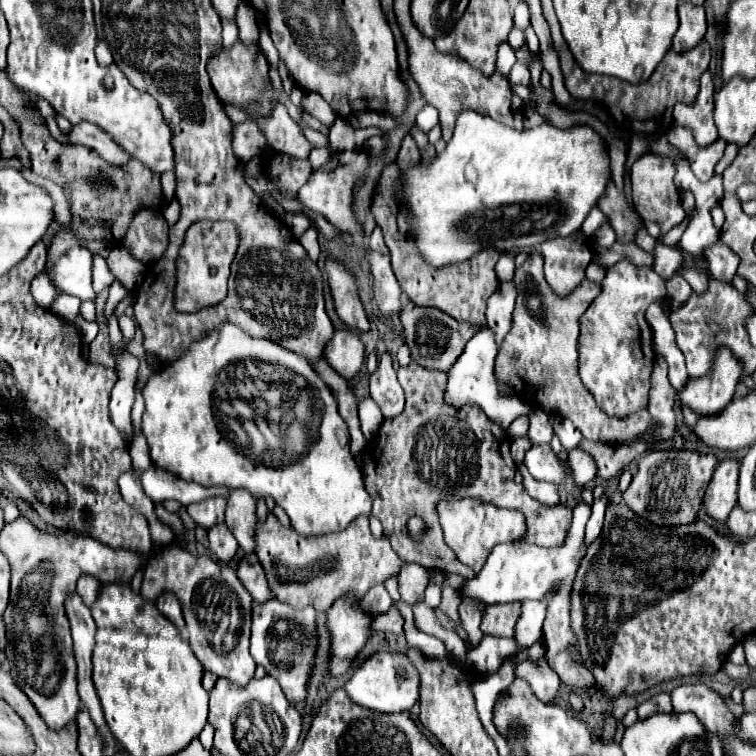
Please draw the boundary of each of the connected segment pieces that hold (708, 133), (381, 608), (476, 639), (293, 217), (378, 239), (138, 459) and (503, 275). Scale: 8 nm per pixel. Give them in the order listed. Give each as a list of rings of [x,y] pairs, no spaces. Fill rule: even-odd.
[[[710,70],[701,76],[701,88],[695,102],[691,102],[689,106],[685,106],[685,102],[677,102],[673,118],[675,124],[685,126],[693,132],[699,146],[711,146],[719,138],[713,124],[713,76]]]
[[[375,586],[361,598],[361,605],[372,614],[384,613],[391,608],[391,598],[383,586]]]
[[[463,598],[461,606],[459,606],[459,616],[461,616],[463,630],[467,632],[467,644],[469,644],[469,648],[475,648],[481,642],[481,638],[483,638],[483,632],[479,630],[481,612],[483,612],[483,604],[479,600],[475,600],[475,598]]]
[[[287,214],[285,216],[285,222],[289,224],[289,228],[291,228],[291,232],[293,232],[293,236],[299,240],[301,238],[301,234],[311,226],[311,222],[309,222],[309,218],[305,216],[305,214]]]
[[[375,226],[369,242],[371,242],[369,246],[371,246],[373,250],[377,250],[377,252],[381,252],[381,254],[389,254],[389,250],[387,250],[387,246],[385,242],[383,242],[383,234],[381,234],[381,228],[379,228],[379,226]]]
[[[142,434],[134,437],[132,445],[129,448],[129,454],[134,468],[148,469],[152,466],[149,447],[146,438]]]
[[[501,254],[501,258],[497,260],[497,266],[495,266],[495,272],[500,282],[511,281],[513,279],[513,256],[509,254]]]

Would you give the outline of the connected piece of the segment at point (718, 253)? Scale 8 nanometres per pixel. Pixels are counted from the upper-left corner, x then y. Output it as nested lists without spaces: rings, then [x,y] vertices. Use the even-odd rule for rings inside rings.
[[[715,242],[713,246],[705,248],[703,254],[709,260],[709,270],[715,278],[731,280],[735,276],[741,258],[737,258],[737,254],[733,254],[733,250],[729,250],[729,246],[725,246],[723,242]]]

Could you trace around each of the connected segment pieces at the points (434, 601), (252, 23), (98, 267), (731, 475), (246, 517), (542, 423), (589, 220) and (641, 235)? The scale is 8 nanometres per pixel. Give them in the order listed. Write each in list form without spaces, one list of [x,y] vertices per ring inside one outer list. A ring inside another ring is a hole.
[[[429,586],[425,590],[425,602],[431,606],[431,608],[437,608],[441,604],[441,588],[439,586]]]
[[[239,4],[237,8],[237,28],[239,28],[239,40],[245,46],[257,44],[259,42],[259,24],[253,12],[253,6],[249,4]]]
[[[97,256],[95,264],[92,266],[92,287],[95,292],[101,292],[103,288],[109,288],[111,283],[115,280],[113,274],[109,274],[109,266],[107,262]]]
[[[735,460],[719,462],[703,496],[703,506],[707,514],[721,524],[727,522],[729,512],[737,506],[735,498],[737,478],[739,478],[739,462]]]
[[[231,490],[229,502],[227,502],[227,514],[225,524],[235,534],[241,550],[245,554],[255,552],[253,546],[253,526],[257,524],[255,516],[255,498],[247,490]]]
[[[533,410],[529,414],[529,438],[531,444],[549,444],[551,442],[551,416],[543,410]]]
[[[595,207],[585,219],[585,222],[581,227],[581,231],[585,234],[585,236],[587,236],[587,238],[590,238],[592,234],[604,223],[609,224],[608,218],[598,207]]]
[[[643,227],[637,233],[636,243],[645,251],[652,252],[657,245],[657,240],[655,240],[655,238],[651,237],[646,232],[646,229]]]

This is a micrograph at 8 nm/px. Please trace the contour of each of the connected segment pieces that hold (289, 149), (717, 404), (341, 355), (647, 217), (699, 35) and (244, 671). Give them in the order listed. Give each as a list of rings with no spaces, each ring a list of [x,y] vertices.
[[[279,104],[269,118],[261,118],[261,122],[255,124],[265,134],[271,148],[295,158],[309,158],[311,144],[301,128],[295,124],[295,120],[287,114],[287,108],[283,104]]]
[[[721,350],[719,356],[717,356],[717,362],[713,366],[713,372],[709,376],[705,376],[705,378],[689,378],[685,388],[677,392],[679,402],[683,406],[689,406],[697,416],[715,416],[733,400],[735,386],[737,386],[741,374],[743,374],[741,364],[727,350]]]
[[[353,330],[335,332],[333,340],[325,348],[325,360],[343,378],[353,380],[359,374],[365,360],[365,346],[359,340],[357,332]]]
[[[655,152],[643,154],[635,164],[633,164],[633,174],[631,174],[631,184],[633,184],[633,204],[641,218],[645,220],[647,232],[655,238],[667,234],[673,226],[677,226],[685,218],[685,210],[681,206],[681,194],[677,186],[673,184],[673,162],[667,156],[659,156]]]
[[[683,2],[679,6],[679,30],[673,38],[673,52],[681,54],[683,50],[695,48],[707,32],[705,6],[693,6]]]
[[[169,546],[155,554],[145,568],[141,596],[145,600],[155,600],[155,586],[163,586],[165,592],[179,598],[189,628],[189,644],[201,666],[239,686],[247,686],[255,672],[255,662],[249,654],[253,600],[245,586],[241,586],[237,572],[211,556],[193,556],[183,548]]]

